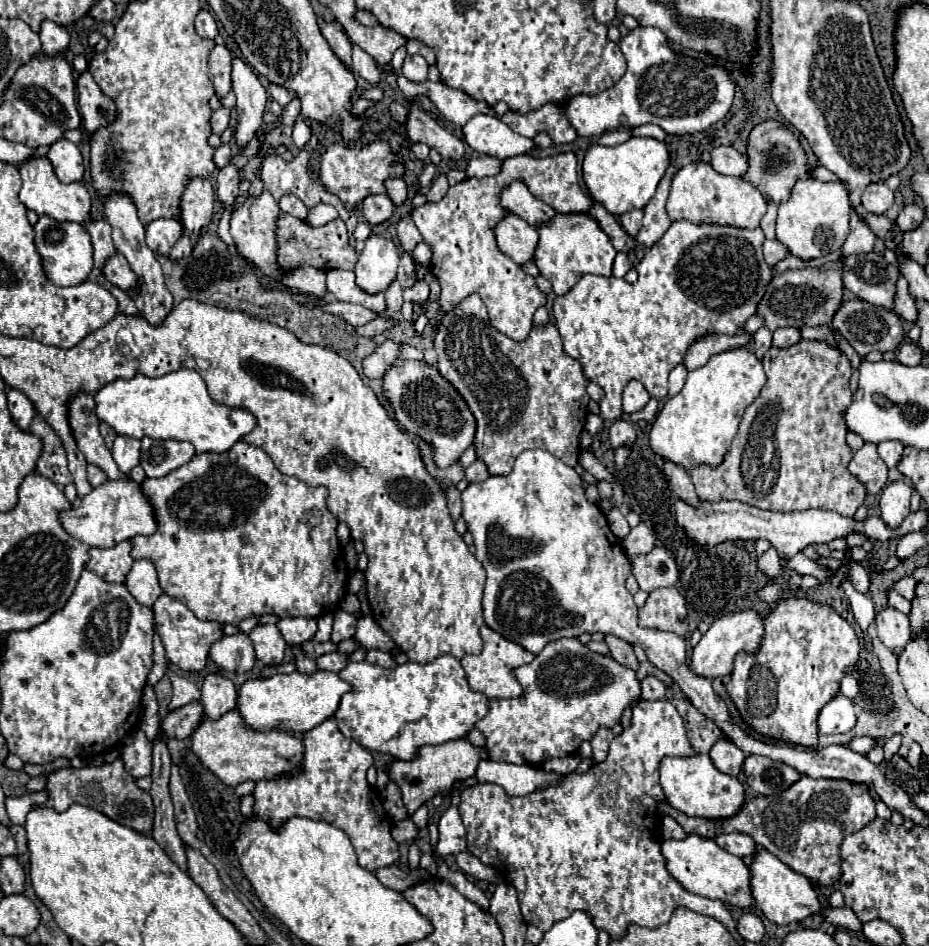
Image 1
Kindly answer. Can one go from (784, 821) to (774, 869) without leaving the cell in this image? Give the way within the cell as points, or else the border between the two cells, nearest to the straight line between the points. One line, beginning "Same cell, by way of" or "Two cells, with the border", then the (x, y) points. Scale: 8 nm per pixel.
Two cells, with the border (757, 845), (763, 846), (770, 854), (774, 854), (778, 860), (784, 862), (794, 872), (805, 876), (817, 887)

